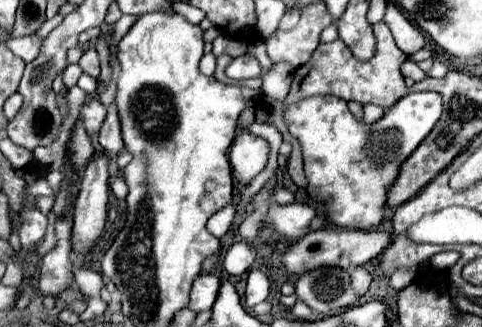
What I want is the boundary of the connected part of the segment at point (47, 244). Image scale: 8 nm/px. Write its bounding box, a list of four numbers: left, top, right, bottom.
[35,210,57,257]

